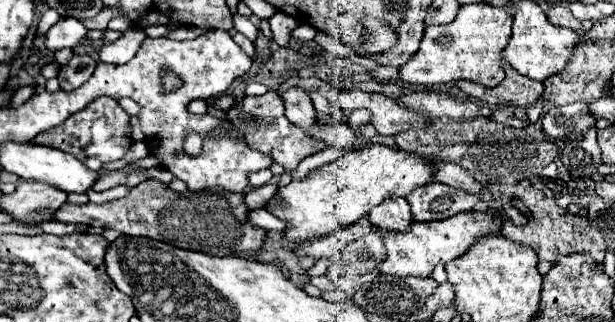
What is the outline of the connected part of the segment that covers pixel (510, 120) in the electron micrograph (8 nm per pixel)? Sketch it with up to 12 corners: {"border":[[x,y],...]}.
{"border":[[509,108],[495,110],[491,120],[523,128],[527,122],[517,120]]}

